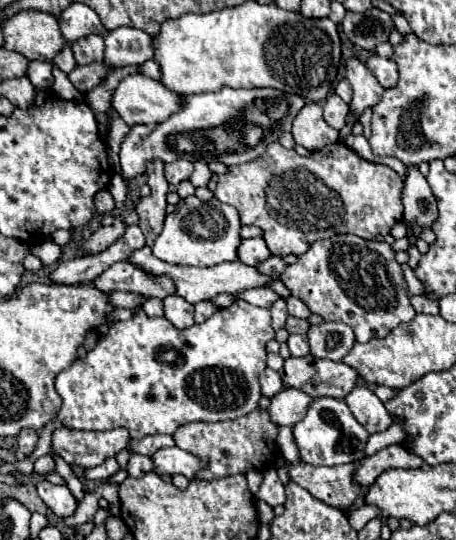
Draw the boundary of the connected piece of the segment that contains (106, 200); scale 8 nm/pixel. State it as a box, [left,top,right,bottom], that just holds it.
[99,189,115,213]

